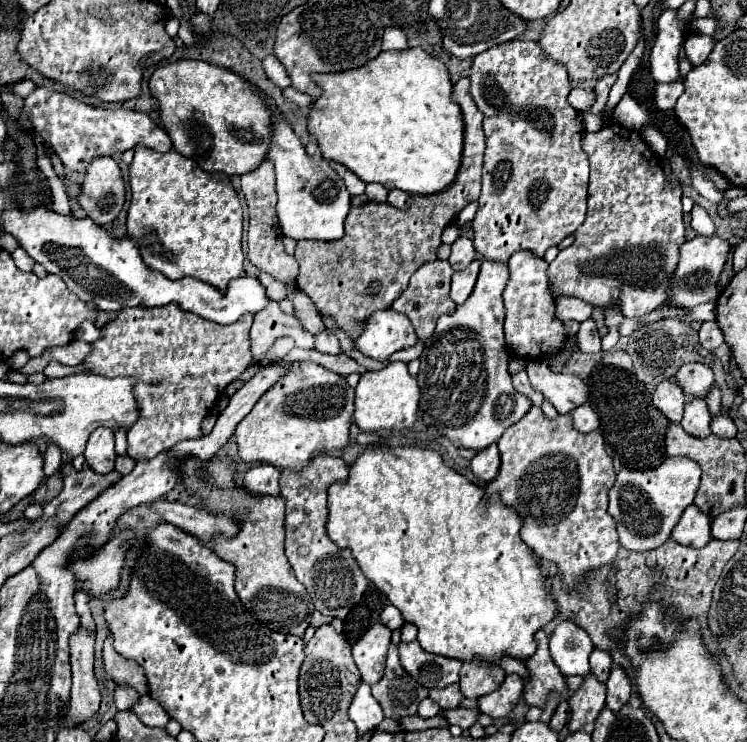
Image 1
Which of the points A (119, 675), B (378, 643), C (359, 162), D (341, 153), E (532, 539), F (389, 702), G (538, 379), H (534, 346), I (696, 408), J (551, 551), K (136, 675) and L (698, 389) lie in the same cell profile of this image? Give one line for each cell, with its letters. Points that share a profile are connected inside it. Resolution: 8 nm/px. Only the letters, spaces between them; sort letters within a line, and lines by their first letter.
A K
B
C D
E J
F
G
H
I
L

